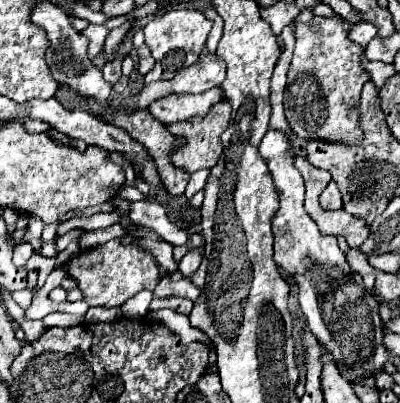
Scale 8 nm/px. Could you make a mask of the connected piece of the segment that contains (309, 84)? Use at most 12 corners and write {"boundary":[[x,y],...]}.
{"boundary":[[340,16],[294,28],[284,112],[302,140],[360,144],[366,46]]}

